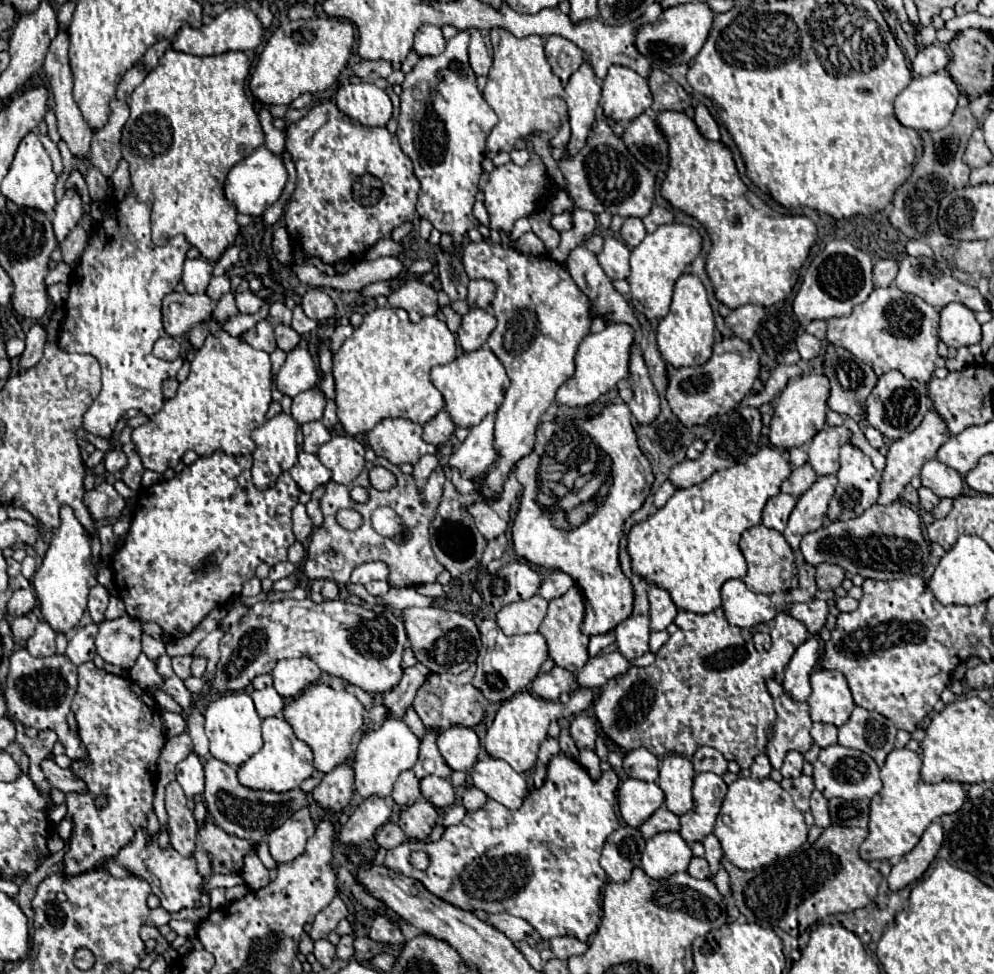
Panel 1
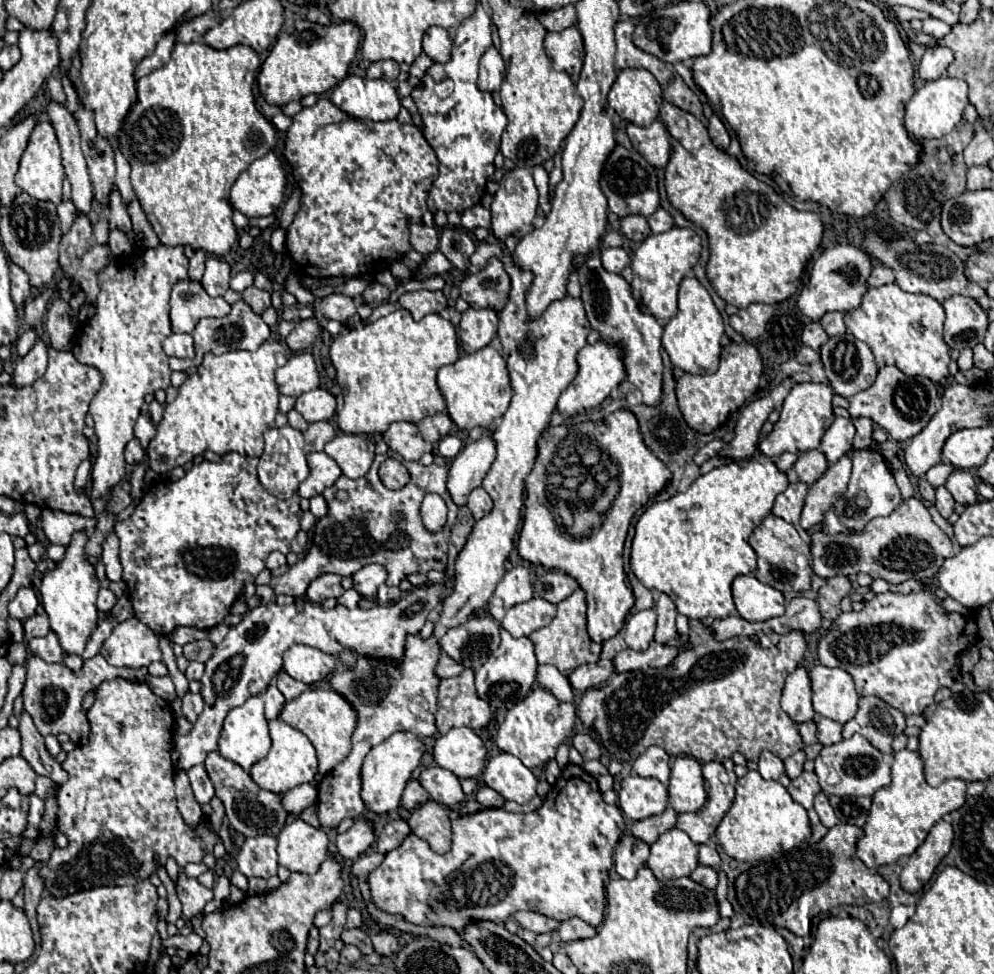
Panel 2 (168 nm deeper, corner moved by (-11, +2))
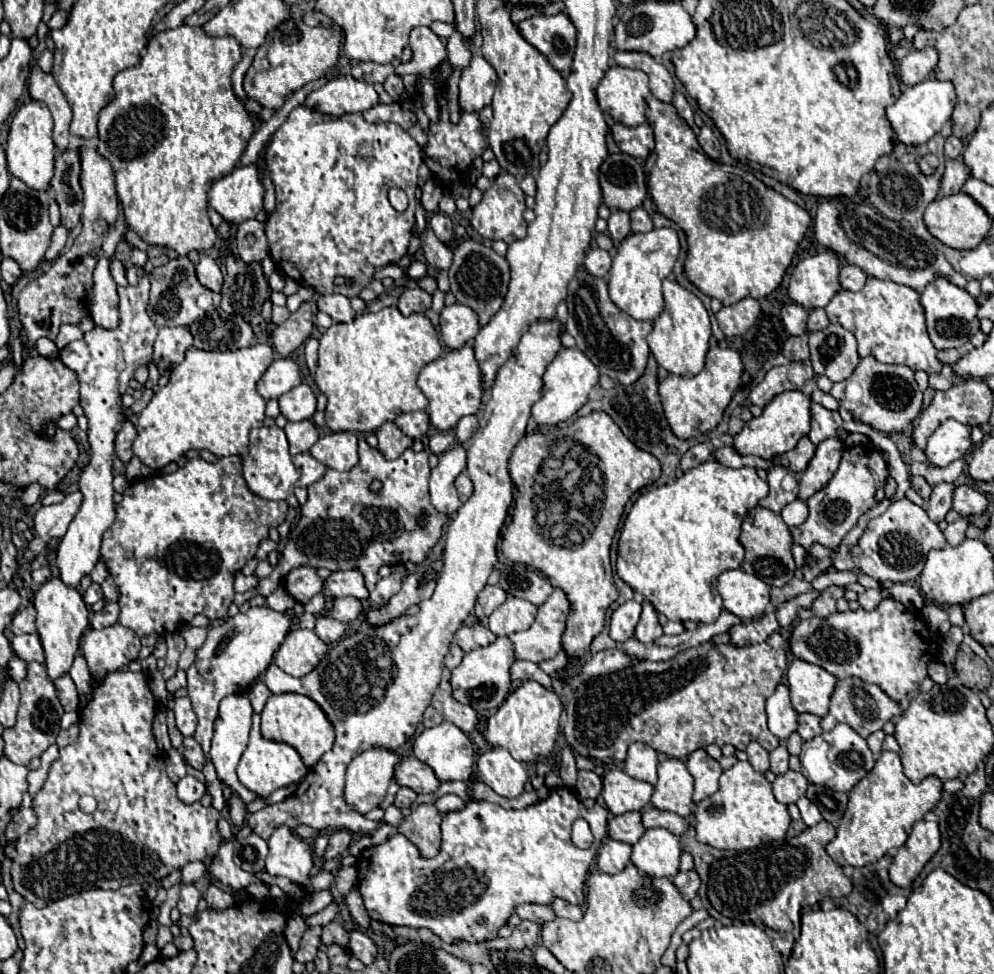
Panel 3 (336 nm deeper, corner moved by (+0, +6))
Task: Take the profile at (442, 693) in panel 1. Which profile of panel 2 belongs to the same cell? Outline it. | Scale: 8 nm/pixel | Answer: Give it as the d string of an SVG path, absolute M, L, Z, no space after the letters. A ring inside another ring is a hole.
M465 669L453 679L441 679L437 693L437 729L445 735L453 727L483 729L493 713L487 701L477 697L473 669Z

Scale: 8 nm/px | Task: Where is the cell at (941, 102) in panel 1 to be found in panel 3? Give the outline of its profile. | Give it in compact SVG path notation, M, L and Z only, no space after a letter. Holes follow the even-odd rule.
M926 79L914 87L906 89L896 99L896 103L886 109L886 117L892 125L898 141L902 141L904 145L922 145L930 137L934 137L942 129L942 125L950 119L954 101L956 101L956 95L954 95L954 85L950 81Z

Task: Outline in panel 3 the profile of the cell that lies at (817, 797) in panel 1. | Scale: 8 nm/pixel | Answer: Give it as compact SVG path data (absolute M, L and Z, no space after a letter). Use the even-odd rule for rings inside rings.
M800 797L800 799L796 801L796 805L798 805L798 809L800 809L802 821L804 821L808 827L814 827L816 823L822 821L822 815L820 815L818 807L816 807L814 803L810 803L806 797Z

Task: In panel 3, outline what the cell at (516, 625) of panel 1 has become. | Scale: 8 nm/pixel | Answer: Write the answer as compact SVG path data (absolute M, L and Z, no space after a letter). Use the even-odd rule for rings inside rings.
M510 597L490 615L490 631L494 635L512 635L526 631L536 617L536 607L526 599Z

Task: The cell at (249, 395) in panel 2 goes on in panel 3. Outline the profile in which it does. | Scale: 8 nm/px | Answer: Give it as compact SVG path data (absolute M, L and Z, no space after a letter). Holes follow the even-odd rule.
M266 343L226 353L188 349L186 359L172 369L168 383L140 413L136 423L138 437L132 445L134 455L152 469L162 469L164 465L178 461L190 449L208 449L216 457L246 457L248 433L254 427L262 427L264 421L264 399L278 399L300 383L296 361L272 359L272 347Z

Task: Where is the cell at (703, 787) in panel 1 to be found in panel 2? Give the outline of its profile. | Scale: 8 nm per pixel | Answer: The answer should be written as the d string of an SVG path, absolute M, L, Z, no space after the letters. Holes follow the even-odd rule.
M711 761L703 765L707 803L695 813L681 813L677 819L677 829L683 829L693 843L705 843L713 837L721 819L729 811L735 799L737 775L727 771L721 763Z

